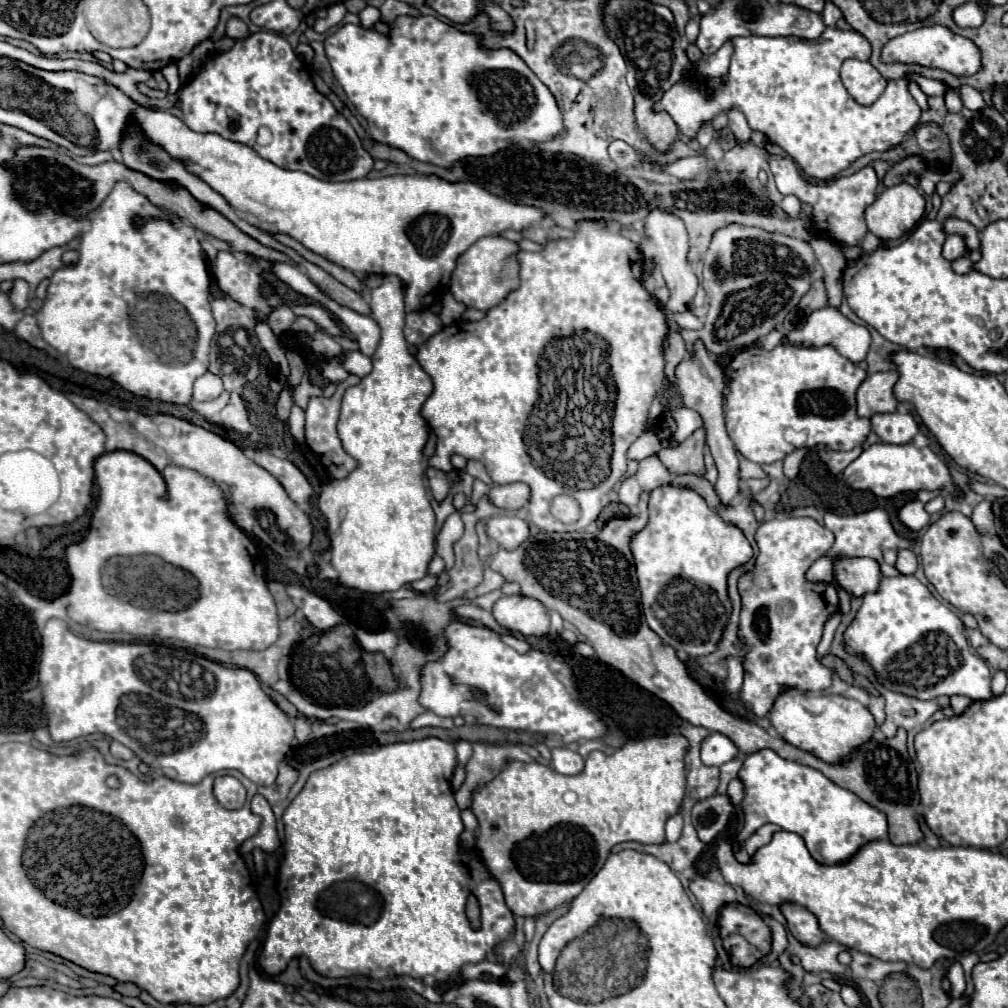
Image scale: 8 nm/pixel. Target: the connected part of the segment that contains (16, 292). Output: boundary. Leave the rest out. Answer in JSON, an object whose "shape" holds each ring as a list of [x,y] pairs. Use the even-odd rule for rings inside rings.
{"shape":[[[22,279],[14,281],[14,289],[10,291],[10,301],[16,309],[24,311],[28,307],[28,283]]]}

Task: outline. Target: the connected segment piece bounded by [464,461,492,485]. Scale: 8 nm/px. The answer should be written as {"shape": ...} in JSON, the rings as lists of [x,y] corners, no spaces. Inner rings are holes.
{"shape":[[[468,461],[466,467],[464,467],[464,471],[466,471],[468,475],[472,475],[474,479],[480,479],[480,481],[492,485],[492,479],[488,477],[488,473],[486,473],[486,469],[484,469],[484,465],[482,465],[480,461]]]}

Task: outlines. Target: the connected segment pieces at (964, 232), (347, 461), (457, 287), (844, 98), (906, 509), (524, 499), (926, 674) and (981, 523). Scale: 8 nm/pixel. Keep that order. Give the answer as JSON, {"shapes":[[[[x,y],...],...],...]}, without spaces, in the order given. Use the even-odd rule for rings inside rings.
{"shapes":[[[[950,217],[950,219],[944,223],[944,231],[946,231],[948,235],[956,233],[956,235],[964,237],[968,249],[978,249],[978,247],[980,247],[980,233],[978,233],[978,229],[976,229],[972,223],[968,223],[968,221]]],[[[348,375],[344,381],[338,383],[338,389],[332,397],[310,397],[308,407],[306,407],[306,421],[304,421],[304,439],[306,445],[318,455],[320,463],[326,467],[328,475],[332,479],[344,479],[348,473],[352,473],[356,469],[356,461],[340,447],[340,439],[336,435],[336,423],[338,423],[338,415],[340,415],[340,399],[344,395],[344,391],[352,385],[356,385],[360,379],[356,375]]],[[[502,237],[478,239],[472,247],[468,247],[468,251],[460,255],[450,281],[450,291],[454,293],[456,301],[480,311],[496,307],[496,303],[500,303],[504,295],[508,295],[508,291],[516,287],[518,281],[518,263],[514,261],[516,249],[518,249],[516,243]]],[[[826,27],[826,31],[814,39],[798,39],[798,37],[740,37],[732,39],[732,61],[730,69],[722,79],[706,79],[706,87],[710,89],[708,97],[702,95],[702,87],[698,83],[688,83],[688,79],[680,79],[674,83],[662,99],[652,107],[654,111],[666,111],[672,121],[678,125],[682,135],[694,139],[702,125],[714,121],[716,115],[728,113],[730,109],[740,109],[752,131],[760,131],[766,139],[778,147],[782,147],[810,177],[834,177],[836,173],[848,169],[856,159],[872,151],[888,151],[902,143],[902,139],[918,125],[920,107],[908,91],[906,79],[888,81],[884,93],[872,105],[856,103],[846,87],[840,81],[840,65],[846,57],[852,57],[858,45],[850,45],[850,35],[860,35],[858,31],[842,31],[836,27]]],[[[918,499],[906,503],[906,505],[900,509],[898,519],[900,519],[908,529],[912,529],[912,531],[920,531],[922,527],[926,527],[926,525],[930,523],[930,515],[926,513],[924,503],[920,503]]],[[[524,483],[494,485],[488,493],[488,499],[500,509],[520,509],[528,503],[528,487],[524,487]]],[[[898,575],[880,579],[878,591],[866,593],[862,599],[862,607],[858,609],[852,625],[844,633],[846,649],[850,653],[864,653],[874,671],[878,673],[878,681],[890,689],[900,691],[904,695],[912,695],[916,699],[936,699],[940,695],[966,695],[970,699],[990,699],[990,669],[984,659],[970,651],[970,645],[964,637],[964,625],[956,613],[952,613],[944,603],[940,603],[926,585],[922,585],[914,575]]],[[[990,501],[978,503],[978,505],[974,507],[970,519],[972,519],[976,531],[978,531],[980,535],[986,535],[986,531],[988,531],[988,529],[992,527],[992,523],[994,523],[994,517],[992,517],[992,511],[990,511]]]]}

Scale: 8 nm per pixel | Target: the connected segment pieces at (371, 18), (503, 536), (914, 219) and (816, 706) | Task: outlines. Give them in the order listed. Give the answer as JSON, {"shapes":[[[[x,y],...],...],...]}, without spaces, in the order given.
{"shapes":[[[[366,7],[366,9],[362,9],[358,13],[358,17],[360,17],[360,25],[366,27],[366,29],[370,29],[380,19],[380,11],[376,7]]],[[[496,515],[488,519],[486,533],[504,549],[516,549],[530,537],[530,527],[524,519],[514,515]]],[[[908,183],[888,187],[866,209],[868,231],[882,241],[900,239],[922,219],[924,205],[924,195],[916,187]]],[[[794,687],[780,691],[772,703],[768,719],[784,741],[810,751],[826,763],[840,759],[840,755],[848,755],[856,743],[864,743],[864,739],[870,739],[874,731],[874,717],[862,703],[842,695],[808,695]]]]}

